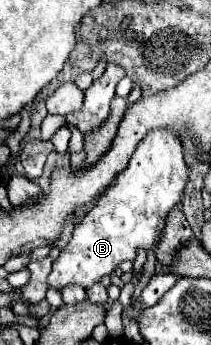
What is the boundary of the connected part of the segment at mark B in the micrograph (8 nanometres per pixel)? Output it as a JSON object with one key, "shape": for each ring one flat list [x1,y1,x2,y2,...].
{"shape":[[165,130,151,132,137,150,133,152,127,168,115,178,115,182,99,196,97,204,85,214,85,218,75,226,75,232,67,244,67,248,59,254,59,258,53,262,53,270,49,274,49,286,63,290,67,284,79,284,79,286,91,286,99,282,103,276,111,274,123,260,135,260,137,250,143,248,145,252,153,250,155,244,161,238,161,232,165,228,165,220,169,212,183,202,183,192,189,182,189,168,183,160,183,148,177,136]]}

